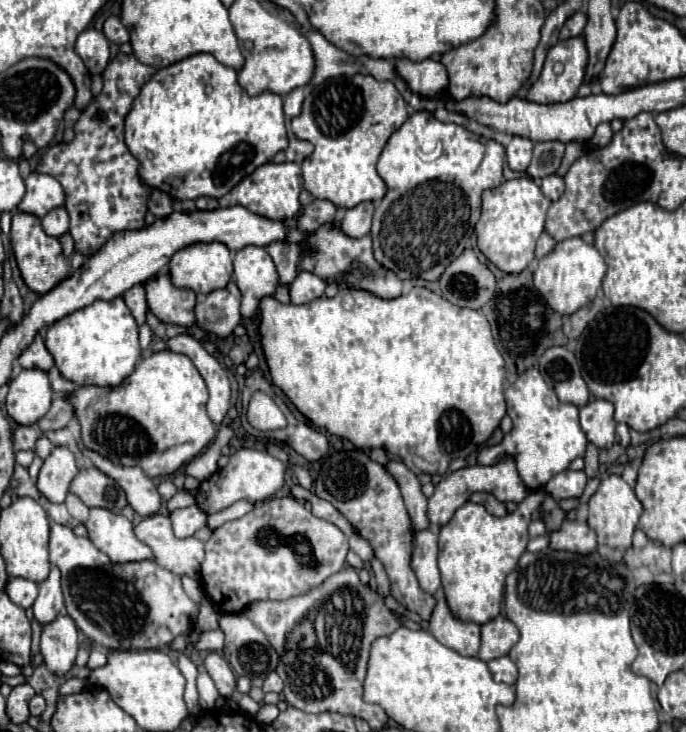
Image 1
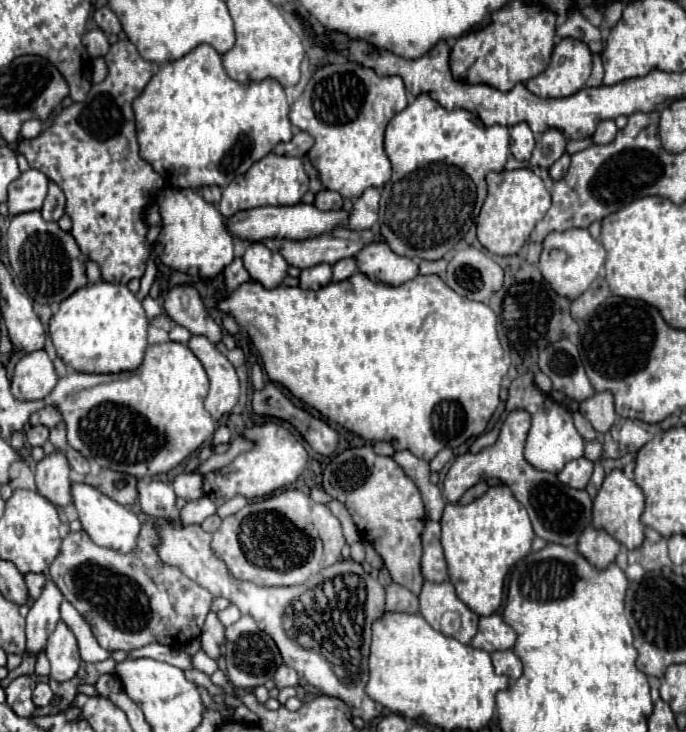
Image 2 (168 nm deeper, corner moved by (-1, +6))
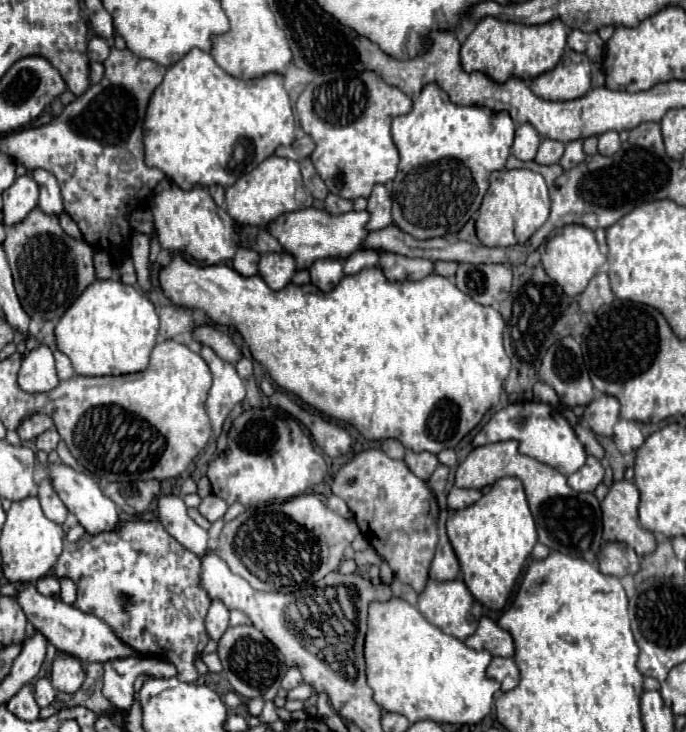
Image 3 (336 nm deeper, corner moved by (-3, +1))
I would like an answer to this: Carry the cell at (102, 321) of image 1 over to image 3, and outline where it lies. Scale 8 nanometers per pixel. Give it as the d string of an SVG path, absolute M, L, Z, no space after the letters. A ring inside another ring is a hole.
M96 279L60 317L56 325L56 343L66 353L78 375L124 375L138 373L148 367L150 351L156 345L158 315L152 301L134 285L126 285L120 279Z

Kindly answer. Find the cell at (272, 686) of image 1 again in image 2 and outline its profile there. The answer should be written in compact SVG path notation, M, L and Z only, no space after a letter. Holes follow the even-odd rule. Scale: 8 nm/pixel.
M284 664L276 670L276 674L274 674L274 682L276 682L276 688L278 688L278 690L282 690L282 688L286 688L286 686L298 686L296 672L294 672L292 668L284 666Z

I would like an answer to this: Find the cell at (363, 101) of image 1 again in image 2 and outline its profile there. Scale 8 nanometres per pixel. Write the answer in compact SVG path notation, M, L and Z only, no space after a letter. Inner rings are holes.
M352 60L328 64L314 72L302 96L290 108L290 122L314 136L308 160L318 170L318 178L326 190L334 190L342 198L358 198L366 188L382 188L390 180L390 160L384 152L384 130L392 116L402 112L406 104L406 90L400 76L378 76L372 68Z

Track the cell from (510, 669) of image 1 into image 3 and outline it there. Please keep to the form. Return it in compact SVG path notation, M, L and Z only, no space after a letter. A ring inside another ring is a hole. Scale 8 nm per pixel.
M494 657L492 663L488 665L486 669L486 675L494 681L500 683L500 689L502 691L510 691L518 685L520 681L520 673L518 673L518 667L514 663L514 659L506 659L506 657Z

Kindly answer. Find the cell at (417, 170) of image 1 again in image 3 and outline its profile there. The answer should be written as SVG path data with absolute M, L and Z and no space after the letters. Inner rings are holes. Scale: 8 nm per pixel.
M428 83L414 101L414 109L392 121L392 137L400 151L400 169L390 183L394 201L392 219L396 227L416 239L452 235L458 227L464 227L466 221L478 211L482 197L488 191L490 173L504 169L514 141L514 129L516 123L506 111L496 113L478 105L454 105L446 91L442 91L436 83Z

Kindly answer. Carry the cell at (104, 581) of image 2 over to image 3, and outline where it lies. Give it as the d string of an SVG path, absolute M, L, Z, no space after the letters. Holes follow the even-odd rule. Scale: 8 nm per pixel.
M120 521L118 529L114 531L104 531L98 535L86 533L82 539L66 543L62 555L58 557L54 573L58 579L70 577L76 583L76 609L106 621L124 643L130 643L130 647L134 647L142 655L174 663L178 671L176 677L180 681L198 681L200 675L196 671L194 661L200 657L208 643L204 617L210 607L210 597L200 587L200 559L194 553L186 551L172 535L168 535L160 521Z

